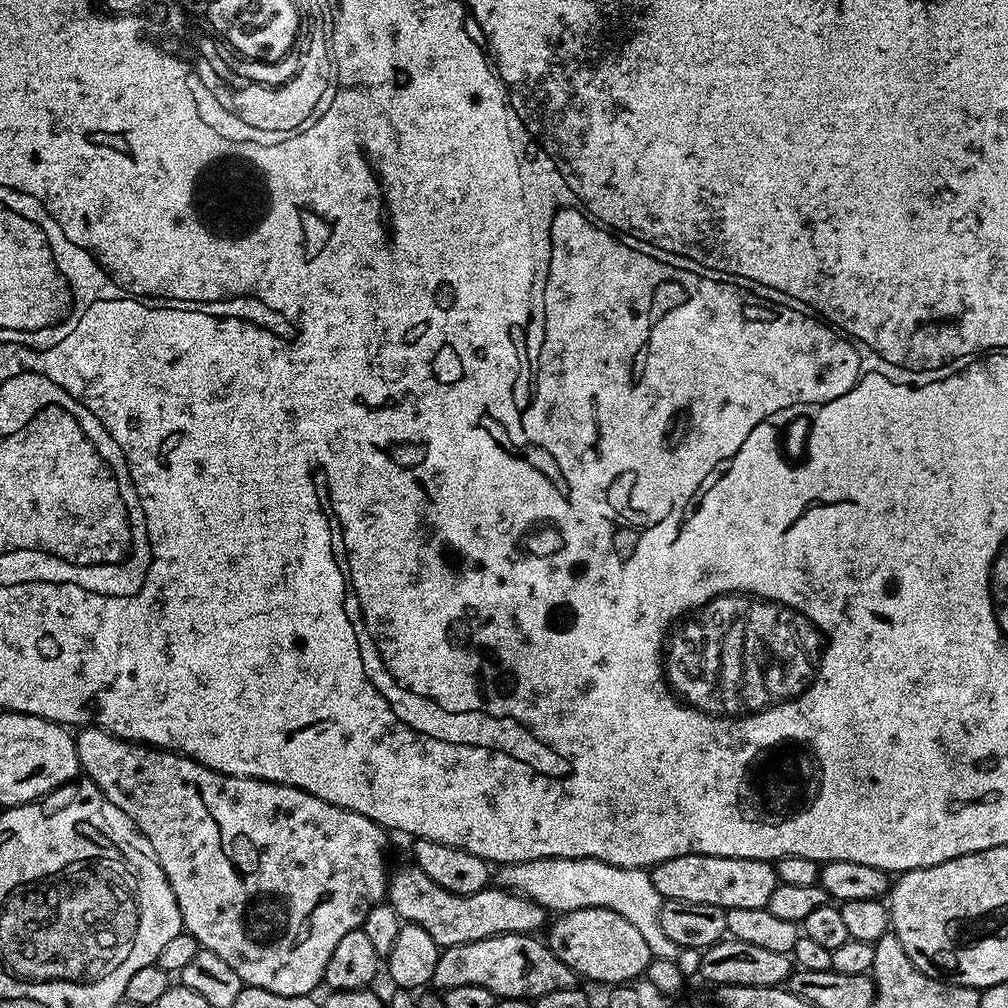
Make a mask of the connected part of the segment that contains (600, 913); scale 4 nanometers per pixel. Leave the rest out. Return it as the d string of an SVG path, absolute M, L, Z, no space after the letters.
M587 908L586 910L561 912L547 925L547 932L546 943L548 949L559 960L566 962L566 966L570 966L570 970L574 970L577 977L584 979L585 976L588 980L597 980L598 983L604 984L603 986L636 982L639 976L641 979L647 973L648 964L654 958L650 946L646 946L641 932L638 931L638 926L626 922L626 918L622 918L622 914L618 914L614 910Z

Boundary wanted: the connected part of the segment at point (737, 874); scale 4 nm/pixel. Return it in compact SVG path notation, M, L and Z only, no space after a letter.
M686 854L670 858L661 864L653 864L650 875L654 890L658 890L664 901L703 902L725 910L766 908L770 902L770 894L774 894L778 883L775 867L769 861L706 854Z

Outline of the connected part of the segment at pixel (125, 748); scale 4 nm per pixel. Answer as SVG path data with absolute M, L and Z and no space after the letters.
M81 727L75 733L75 737L83 775L96 783L108 803L122 810L133 825L136 823L140 827L141 837L144 835L148 839L147 847L151 855L160 861L176 895L184 923L183 931L191 934L200 943L203 951L213 952L218 954L218 958L224 959L247 987L270 990L270 994L312 996L315 988L321 987L326 962L330 962L334 946L338 946L338 942L342 942L346 934L363 929L366 914L370 914L373 906L381 903L388 895L390 872L384 869L385 829L362 814L339 808L330 802L322 802L322 798L314 798L314 794L306 790L298 790L285 784L272 784L269 780L227 776L210 770L196 760L180 755L179 752L170 752L167 748L153 748L146 744L133 744L131 740L123 740L101 728Z

